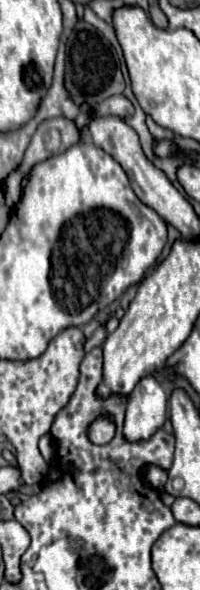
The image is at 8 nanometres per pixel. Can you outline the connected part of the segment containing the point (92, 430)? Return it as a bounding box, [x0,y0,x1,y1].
[88,415,116,445]

